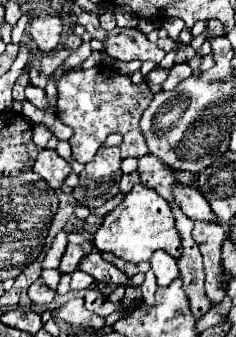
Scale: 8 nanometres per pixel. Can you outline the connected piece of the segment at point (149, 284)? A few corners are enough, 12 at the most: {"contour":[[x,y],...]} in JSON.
{"contour":[[151,271],[141,285],[145,303],[153,303],[157,281]]}

